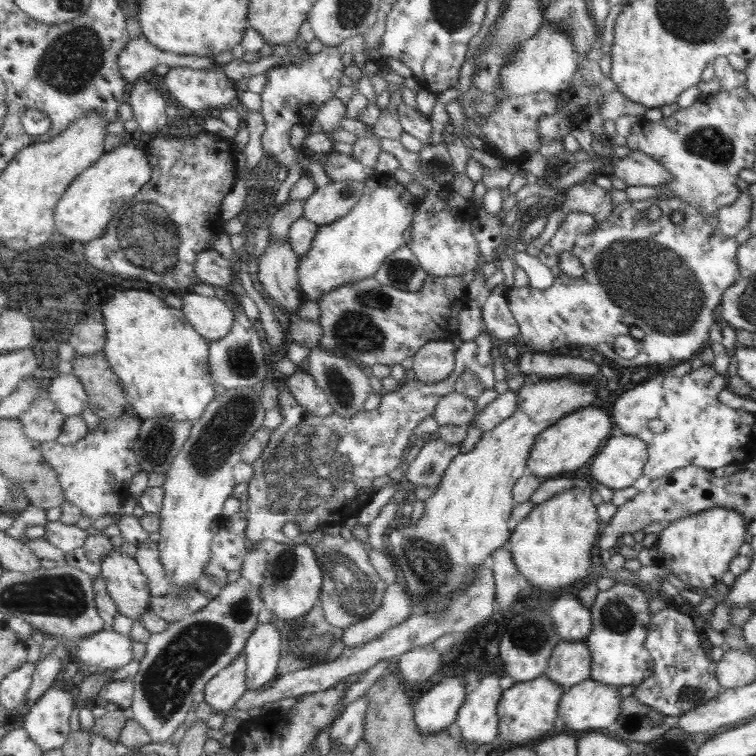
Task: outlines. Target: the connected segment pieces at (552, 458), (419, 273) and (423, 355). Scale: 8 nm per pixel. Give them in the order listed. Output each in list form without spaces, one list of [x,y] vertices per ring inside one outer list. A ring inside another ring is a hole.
[[[591,405],[577,409],[563,417],[563,422],[555,421],[547,430],[542,430],[543,434],[539,433],[539,442],[535,442],[535,450],[530,450],[531,462],[526,462],[526,470],[541,480],[577,470],[596,454],[602,446],[601,440],[609,436],[609,430],[611,420],[605,410]]]
[[[405,246],[387,257],[374,277],[389,286],[417,292],[424,285],[428,275],[411,247]]]
[[[447,339],[427,342],[415,354],[412,370],[420,382],[435,384],[443,382],[454,373],[458,349]]]

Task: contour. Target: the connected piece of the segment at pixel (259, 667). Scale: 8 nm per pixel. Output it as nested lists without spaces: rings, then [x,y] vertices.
[[[277,622],[258,624],[257,629],[251,633],[244,650],[248,662],[248,690],[259,690],[279,673],[282,647],[285,645],[281,627]]]

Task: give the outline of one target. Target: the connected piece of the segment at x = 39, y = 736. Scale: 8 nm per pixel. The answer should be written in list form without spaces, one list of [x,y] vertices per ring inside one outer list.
[[[61,681],[53,683],[24,717],[22,727],[45,753],[61,749],[72,733],[69,720],[76,698],[69,687]]]

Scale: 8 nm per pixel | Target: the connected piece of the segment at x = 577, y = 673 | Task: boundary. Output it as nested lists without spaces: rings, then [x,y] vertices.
[[[560,639],[550,654],[544,675],[563,689],[590,678],[592,656],[583,641]]]

